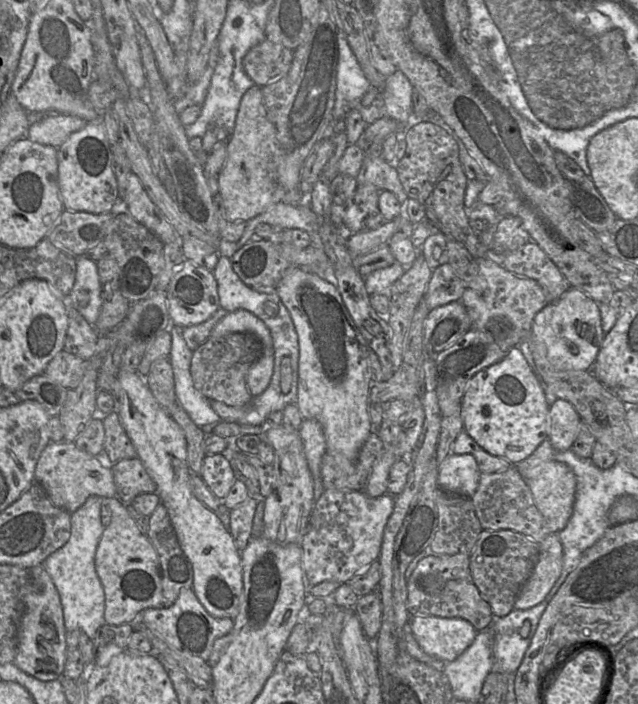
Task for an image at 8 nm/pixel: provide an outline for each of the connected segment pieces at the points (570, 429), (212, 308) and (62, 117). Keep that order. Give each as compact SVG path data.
M557 399L549 407L550 428L547 440L558 451L571 449L578 434L580 417L566 400Z
M186 260L174 273L167 287L168 311L173 325L187 327L210 318L220 307L218 285L213 271Z
M28 114L28 120L30 127L25 137L55 148L87 124L82 118L68 114Z

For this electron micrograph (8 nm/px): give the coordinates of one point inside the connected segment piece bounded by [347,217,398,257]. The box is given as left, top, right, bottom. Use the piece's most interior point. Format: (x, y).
(358, 243)

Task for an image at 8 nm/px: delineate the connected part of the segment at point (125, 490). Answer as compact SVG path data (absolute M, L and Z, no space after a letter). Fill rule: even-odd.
M138 457L120 459L111 464L116 494L125 504L142 493L156 492L156 484Z

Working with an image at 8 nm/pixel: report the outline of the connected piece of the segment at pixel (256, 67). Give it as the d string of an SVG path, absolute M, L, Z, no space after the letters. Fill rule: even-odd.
M264 39L246 53L243 68L255 84L264 86L284 78L293 57L293 50Z

